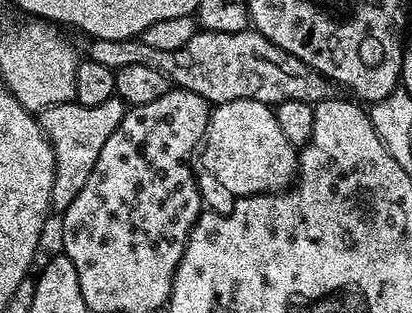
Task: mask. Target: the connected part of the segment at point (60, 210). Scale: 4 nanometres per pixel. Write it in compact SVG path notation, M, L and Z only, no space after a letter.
M113 98L101 102L99 106L82 106L75 102L55 104L38 113L40 128L48 135L56 159L56 177L52 187L53 213L63 214L70 202L78 198L78 190L86 186L86 178L90 178L90 170L94 170L98 154L102 154L102 146L106 146L110 134L118 130L118 122L122 122L125 111L124 101Z

